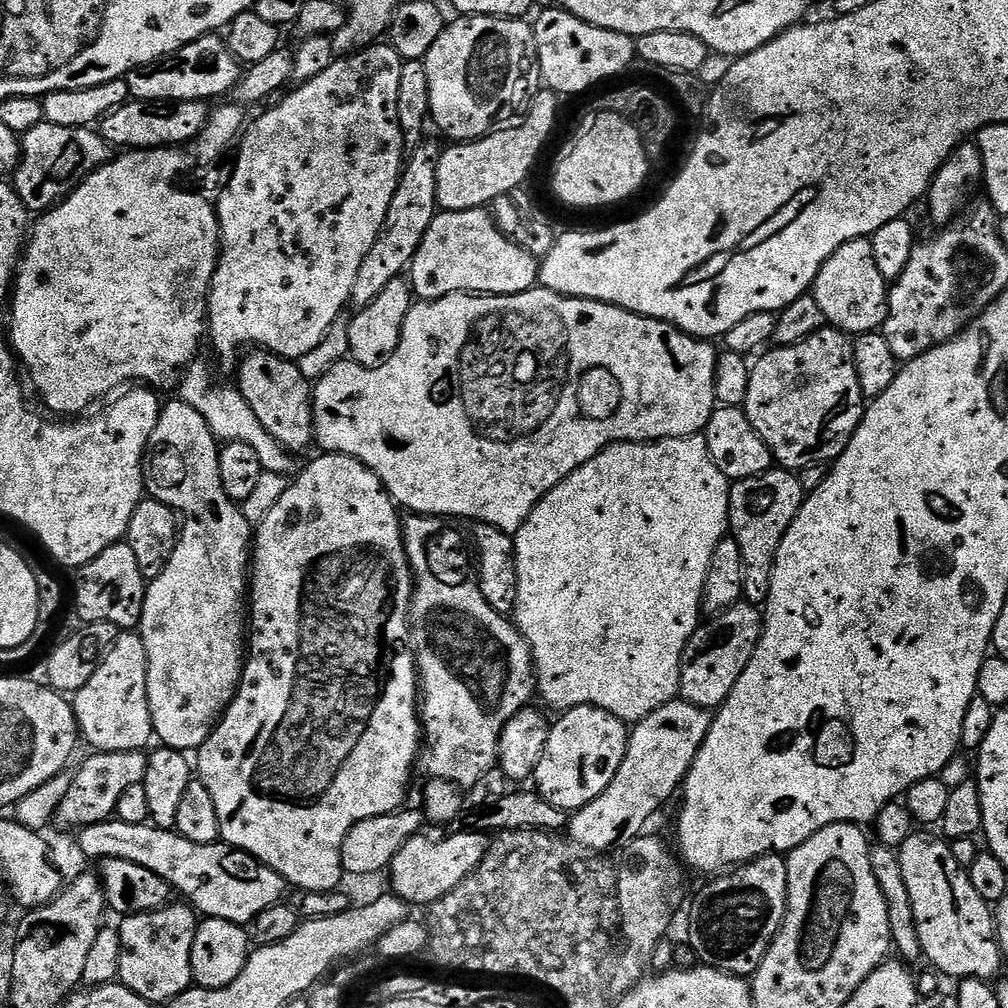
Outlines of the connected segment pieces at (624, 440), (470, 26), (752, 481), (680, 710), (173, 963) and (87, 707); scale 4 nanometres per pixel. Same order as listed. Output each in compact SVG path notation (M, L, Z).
M543 286L534 287L529 292L514 294L513 296L478 296L467 292L459 292L458 294L450 294L446 298L416 302L413 303L410 314L406 314L406 322L402 326L400 345L398 350L394 350L394 358L390 358L390 362L386 362L377 368L364 368L361 364L357 364L355 360L349 358L335 364L321 380L315 381L312 389L312 421L316 431L314 440L317 445L321 444L324 447L321 449L325 453L349 456L365 464L384 483L384 489L392 495L397 505L401 509L409 508L407 510L409 513L418 516L443 516L445 518L465 516L466 519L472 520L471 522L493 524L496 528L501 528L506 533L515 534L524 525L526 518L530 518L536 503L551 488L558 486L574 469L580 468L586 462L590 462L590 458L597 456L608 445L647 444L653 440L669 440L670 438L683 438L684 436L695 436L703 433L705 426L710 422L713 412L718 407L716 403L716 358L718 352L717 349L712 349L708 344L711 343L707 339L689 336L687 332L680 331L672 324L666 323L665 320L655 320L649 316L639 316L637 312L627 312L627 310L619 308L616 304L603 304L600 300L579 300L577 296L563 296L557 292L551 292L550 289Z
M460 16L445 27L438 42L430 46L423 62L430 78L431 123L440 127L441 137L449 136L452 142L482 139L497 127L496 119L503 114L504 108L523 113L542 88L536 30L524 18L506 20L503 16Z
M779 466L754 478L737 480L731 485L728 527L730 534L738 542L738 550L742 550L744 600L747 603L760 606L767 601L778 546L786 530L790 530L790 522L794 522L800 507L804 505L805 495L799 475Z
M677 698L666 706L654 710L644 720L639 720L631 729L628 737L628 749L622 758L622 766L618 766L618 774L614 774L610 786L606 786L606 790L602 790L602 794L598 798L594 798L584 808L576 809L574 815L569 819L566 832L572 843L597 854L612 854L608 852L614 851L615 848L617 850L627 848L632 840L635 840L647 829L644 827L647 826L648 819L675 792L677 795L685 776L692 769L694 758L710 730L713 719L713 713L709 709L699 708L690 702Z
M169 902L153 912L133 912L125 915L118 927L122 938L122 962L120 963L119 983L124 984L134 994L149 1000L154 1006L167 1005L169 1000L178 998L188 988L193 987L190 952L194 946L194 934L198 916L187 903Z
M124 630L117 635L110 654L106 654L102 666L98 666L94 678L74 693L70 703L79 735L83 739L85 736L95 751L139 752L153 743L148 705L148 655L139 631Z

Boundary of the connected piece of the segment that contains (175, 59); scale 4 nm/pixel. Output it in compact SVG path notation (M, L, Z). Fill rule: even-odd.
M213 34L203 36L194 42L187 44L185 48L179 48L171 56L165 56L162 60L155 60L141 68L135 68L128 73L128 91L133 100L202 100L212 102L215 96L224 96L235 89L240 81L242 65L236 55L230 50L227 39L223 35Z

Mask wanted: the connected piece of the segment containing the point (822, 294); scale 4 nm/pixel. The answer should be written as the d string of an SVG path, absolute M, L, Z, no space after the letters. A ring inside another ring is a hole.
M871 239L846 242L818 270L810 295L818 302L825 321L839 332L852 338L868 332L880 332L888 317L889 281L882 278L874 263L874 246Z

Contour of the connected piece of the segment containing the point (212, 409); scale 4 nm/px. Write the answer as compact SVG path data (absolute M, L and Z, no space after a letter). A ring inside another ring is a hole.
M197 358L189 364L178 385L178 396L185 404L198 410L202 418L206 418L206 426L216 435L217 441L224 444L246 442L246 446L254 446L254 454L258 454L258 462L265 473L273 472L276 476L291 477L297 471L297 457L287 452L274 438L274 434L270 434L270 430L266 430L266 426L258 422L254 410L250 410L250 402L242 398L239 387L223 388L216 384L211 366L203 358Z

